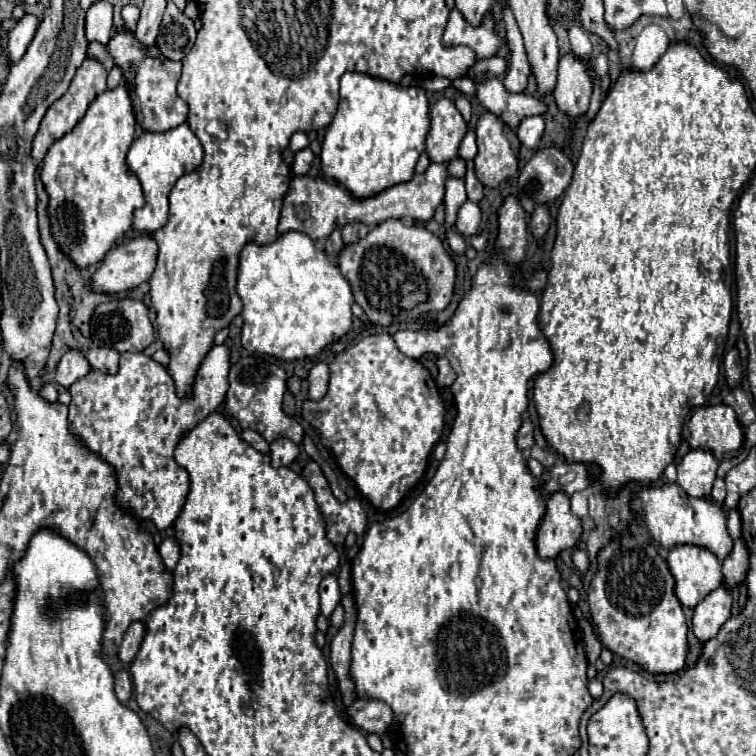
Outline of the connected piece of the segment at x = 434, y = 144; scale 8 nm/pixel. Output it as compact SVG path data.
M440 98L430 110L430 132L426 136L426 154L430 162L446 162L458 156L458 146L466 134L466 122L454 102Z

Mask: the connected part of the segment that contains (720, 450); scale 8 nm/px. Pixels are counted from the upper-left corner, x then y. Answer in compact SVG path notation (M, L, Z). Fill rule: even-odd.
M726 404L694 408L686 420L684 438L692 448L710 450L718 460L730 460L742 446L742 426Z

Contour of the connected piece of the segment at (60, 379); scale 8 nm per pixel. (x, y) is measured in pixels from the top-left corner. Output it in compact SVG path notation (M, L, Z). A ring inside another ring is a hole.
M68 350L56 370L56 382L64 388L70 388L76 380L84 378L90 372L90 364L78 350Z

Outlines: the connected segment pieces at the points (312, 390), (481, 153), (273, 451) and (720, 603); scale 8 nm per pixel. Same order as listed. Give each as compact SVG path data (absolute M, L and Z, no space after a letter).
M323 361L315 363L307 376L309 385L309 398L314 401L320 400L327 392L330 371Z
M486 112L476 124L478 154L474 158L476 176L488 188L498 188L500 182L518 172L520 142L506 124Z
M278 438L270 444L270 464L274 468L290 466L296 456L298 456L298 446L290 438Z
M724 586L710 592L696 608L692 618L694 636L704 644L710 638L714 638L720 630L720 626L730 618L732 608L732 596Z

